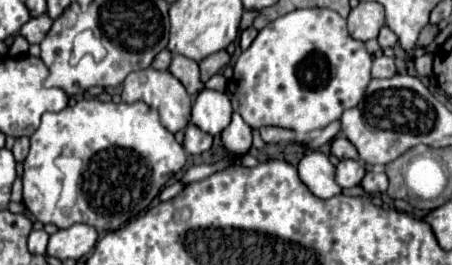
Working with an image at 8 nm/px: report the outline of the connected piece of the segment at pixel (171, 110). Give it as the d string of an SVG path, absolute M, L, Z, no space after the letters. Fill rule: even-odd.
M148 67L148 69L140 69L140 71L130 73L122 85L122 101L126 101L126 103L134 103L134 101L148 103L152 109L156 109L160 113L160 121L170 133L182 131L190 121L192 99L188 95L188 91L184 89L184 85L176 77L172 77L168 71L158 71L158 69Z

